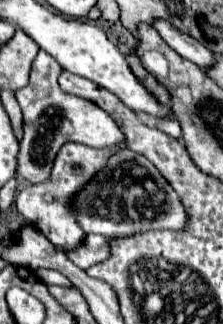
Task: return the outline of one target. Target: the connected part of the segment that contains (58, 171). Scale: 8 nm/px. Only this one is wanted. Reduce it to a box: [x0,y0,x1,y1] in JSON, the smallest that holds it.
[17,142,119,252]

